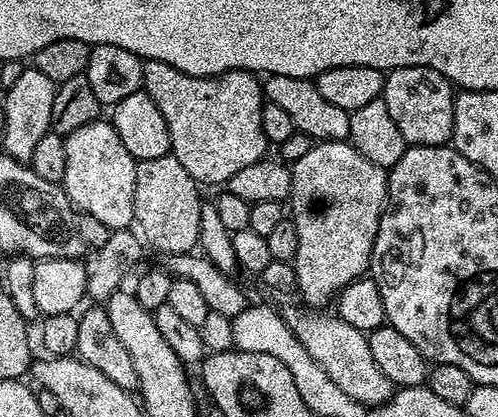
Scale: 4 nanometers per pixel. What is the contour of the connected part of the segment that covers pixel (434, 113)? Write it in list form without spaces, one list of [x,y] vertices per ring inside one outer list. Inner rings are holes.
[[[429,66],[389,70],[384,79],[382,97],[408,146],[443,146],[451,143],[456,94],[446,76],[434,72],[434,68]]]

